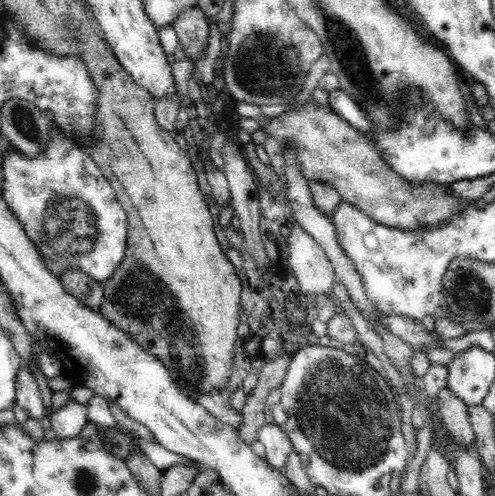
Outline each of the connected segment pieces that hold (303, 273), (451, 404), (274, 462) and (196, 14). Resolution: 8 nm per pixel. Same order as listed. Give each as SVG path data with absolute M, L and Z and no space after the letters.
M298 221L290 227L287 238L288 264L299 288L310 295L332 296L335 270L316 239L302 229Z
M448 387L438 393L440 418L444 426L454 435L454 442L459 449L470 450L475 440L474 429L468 415L468 405L462 402Z
M278 423L263 424L257 432L257 440L266 447L266 461L270 466L283 470L293 451L290 437Z
M199 8L186 10L173 23L179 43L186 54L186 60L190 59L194 64L198 58L205 55L210 32L208 23L206 14Z

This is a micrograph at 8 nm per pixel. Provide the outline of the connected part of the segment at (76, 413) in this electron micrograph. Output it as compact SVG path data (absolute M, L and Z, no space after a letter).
M72 398L60 409L49 414L49 418L51 428L56 432L58 439L74 438L74 435L78 434L89 420L86 405Z

